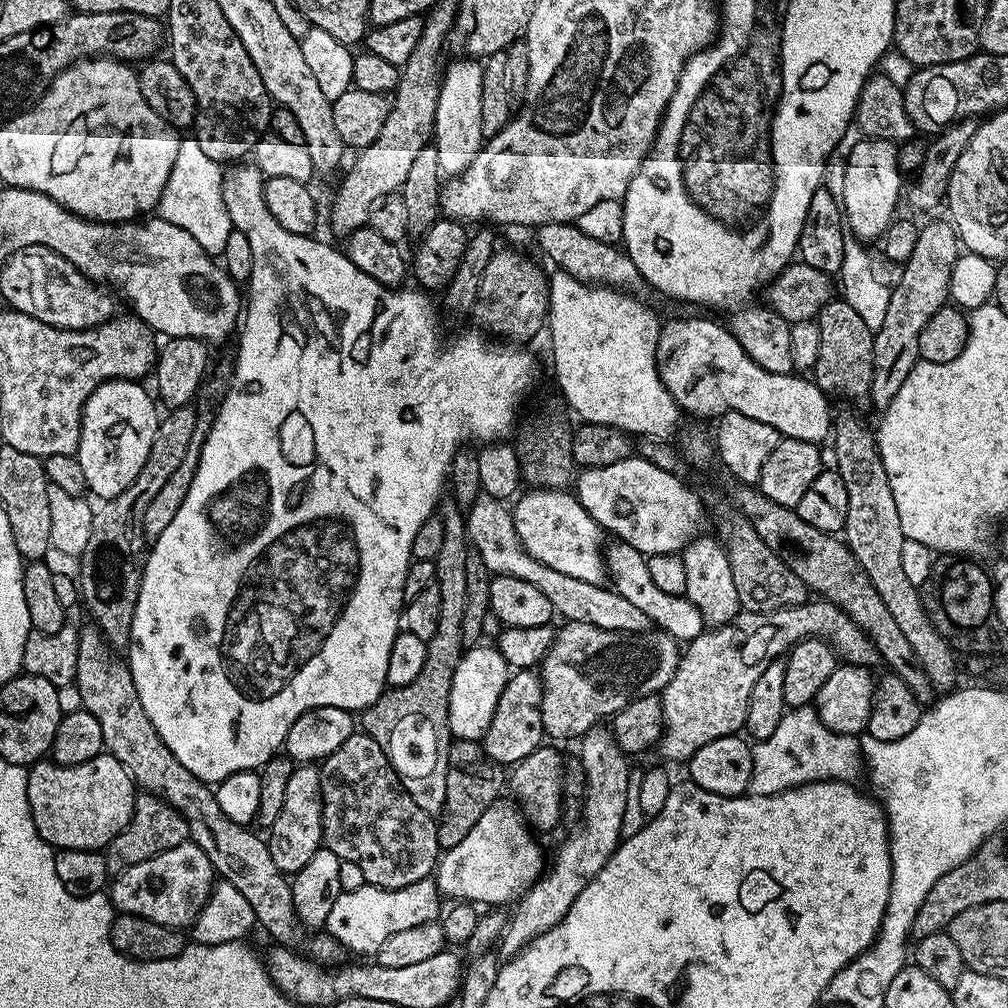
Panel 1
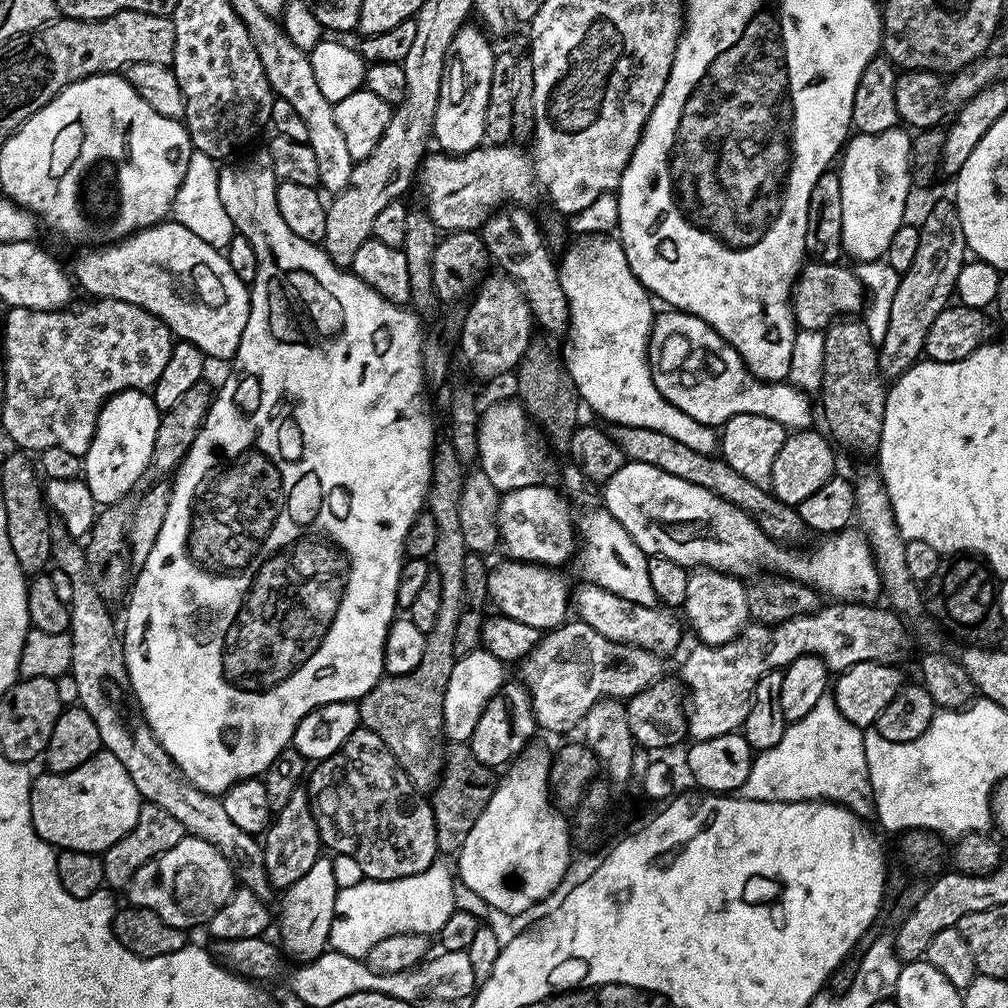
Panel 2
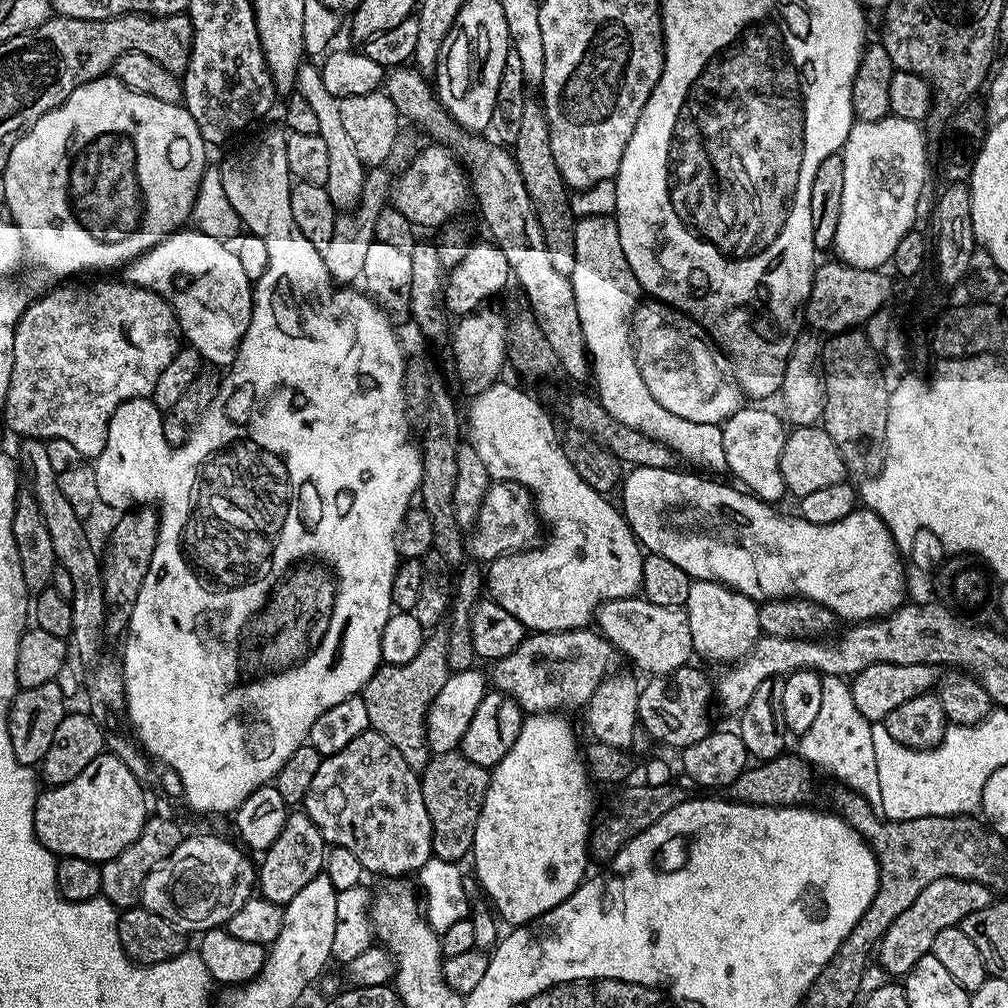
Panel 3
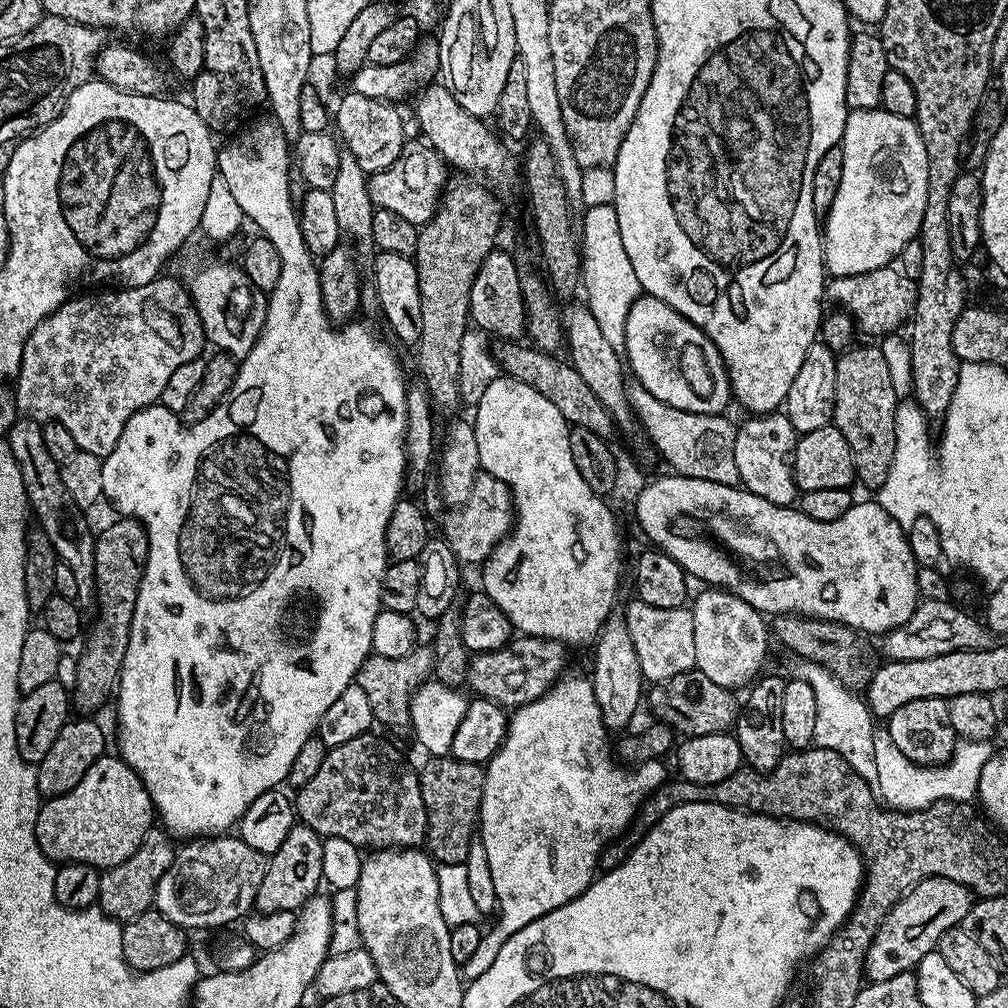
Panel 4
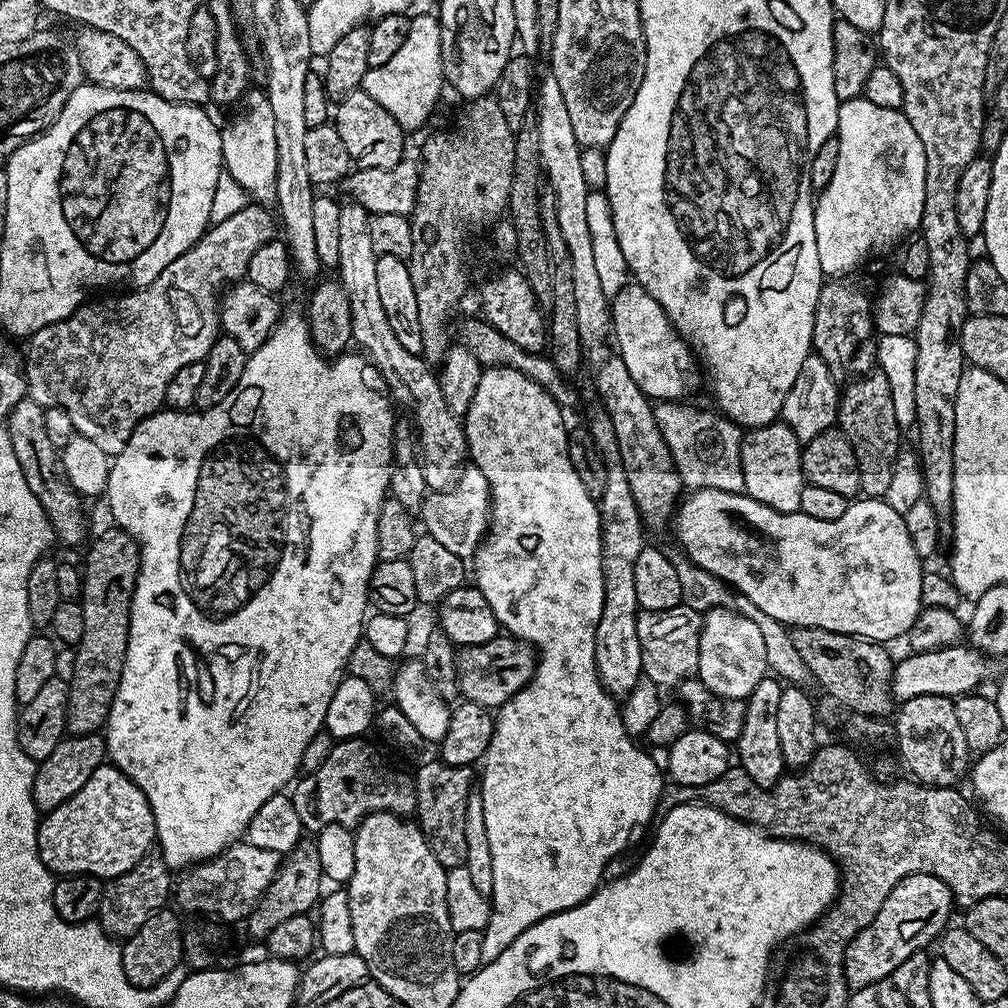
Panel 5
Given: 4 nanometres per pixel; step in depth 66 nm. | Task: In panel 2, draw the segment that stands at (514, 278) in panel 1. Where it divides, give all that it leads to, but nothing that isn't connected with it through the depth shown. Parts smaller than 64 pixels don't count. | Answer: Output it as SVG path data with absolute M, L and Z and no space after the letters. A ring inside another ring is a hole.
M507 274L499 275L490 277L467 305L468 313L461 330L458 348L476 376L511 373L533 343L534 319L530 304L516 280Z

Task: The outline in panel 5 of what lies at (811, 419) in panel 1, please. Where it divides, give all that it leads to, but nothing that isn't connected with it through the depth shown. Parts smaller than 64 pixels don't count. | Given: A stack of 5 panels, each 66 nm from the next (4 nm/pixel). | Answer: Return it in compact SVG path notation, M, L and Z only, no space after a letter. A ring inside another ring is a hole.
M629 282L611 297L610 309L615 351L645 395L656 402L680 402L688 398L684 396L699 386L702 372L699 367L692 368L693 349L673 328L660 303L642 285Z

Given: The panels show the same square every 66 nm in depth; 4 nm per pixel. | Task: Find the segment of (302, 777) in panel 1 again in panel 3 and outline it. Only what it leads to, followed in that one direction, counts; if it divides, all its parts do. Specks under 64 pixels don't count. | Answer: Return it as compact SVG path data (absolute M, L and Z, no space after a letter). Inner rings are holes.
M303 810L289 811L278 838L262 854L258 864L258 892L264 899L279 904L288 904L306 882L321 875L326 864L326 845L318 826Z

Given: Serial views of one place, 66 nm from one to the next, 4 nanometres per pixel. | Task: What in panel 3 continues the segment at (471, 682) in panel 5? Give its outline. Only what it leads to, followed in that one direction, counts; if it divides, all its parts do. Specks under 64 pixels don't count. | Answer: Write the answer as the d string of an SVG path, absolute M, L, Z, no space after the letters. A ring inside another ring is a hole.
M591 627L571 628L561 632L532 632L506 658L491 661L490 684L518 702L525 714L556 714L560 708L587 705L604 677L613 671L614 649L599 631Z

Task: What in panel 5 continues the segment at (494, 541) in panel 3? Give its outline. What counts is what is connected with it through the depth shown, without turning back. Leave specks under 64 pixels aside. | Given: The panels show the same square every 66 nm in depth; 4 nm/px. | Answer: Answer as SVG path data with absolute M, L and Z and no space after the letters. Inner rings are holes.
M468 462L465 463L464 470L460 474L460 482L456 487L448 492L429 491L418 516L427 535L434 537L441 546L446 546L453 554L458 554L460 560L467 561L475 557L476 547L480 545L485 532L488 531L491 514L490 482L486 482L486 474L482 474L482 470L478 470L476 464Z

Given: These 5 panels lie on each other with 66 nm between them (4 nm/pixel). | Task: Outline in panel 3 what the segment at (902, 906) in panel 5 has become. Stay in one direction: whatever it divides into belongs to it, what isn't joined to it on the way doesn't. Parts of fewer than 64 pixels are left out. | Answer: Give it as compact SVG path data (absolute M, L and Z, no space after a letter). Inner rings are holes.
M943 876L930 882L930 886L926 886L926 890L922 890L922 894L918 894L918 898L914 898L914 902L910 902L910 906L902 910L902 914L898 914L898 918L894 918L892 925L884 931L878 945L879 967L883 968L889 977L903 977L912 969L914 962L918 962L918 958L931 953L938 930L957 927L961 920L974 914L974 910L990 906L993 899L993 889L973 880Z

